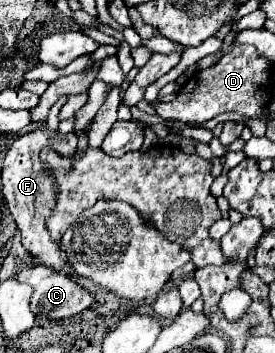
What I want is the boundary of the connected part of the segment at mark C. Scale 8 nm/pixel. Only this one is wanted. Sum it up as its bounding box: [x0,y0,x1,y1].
[19,265,95,319]

